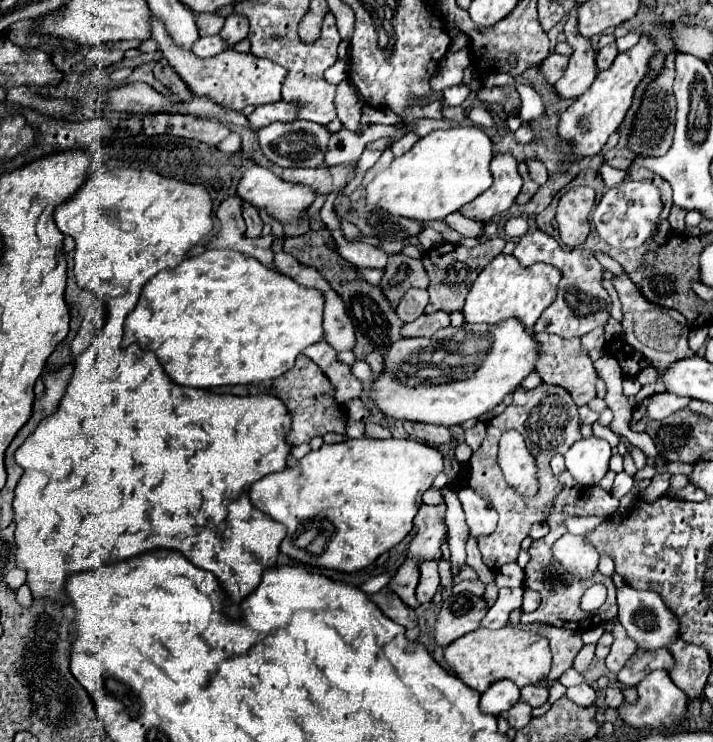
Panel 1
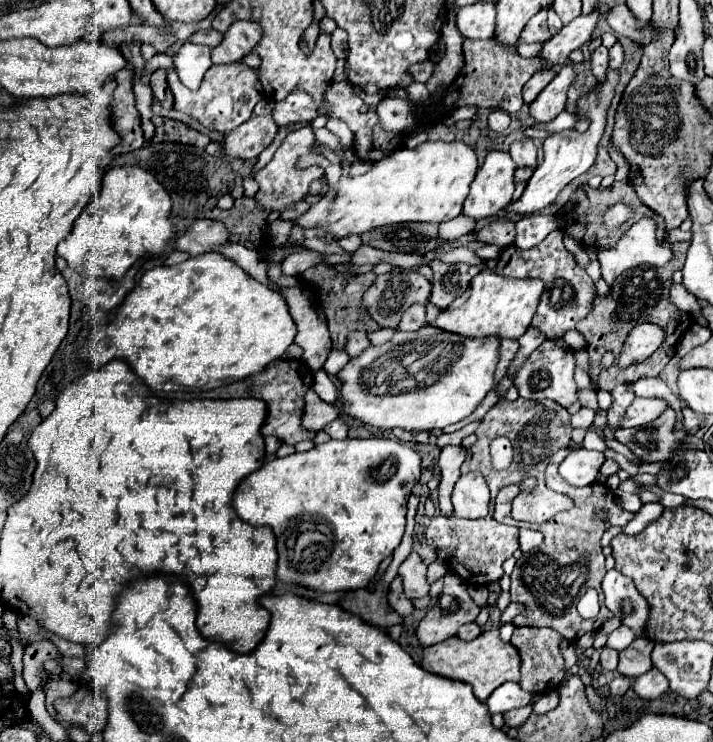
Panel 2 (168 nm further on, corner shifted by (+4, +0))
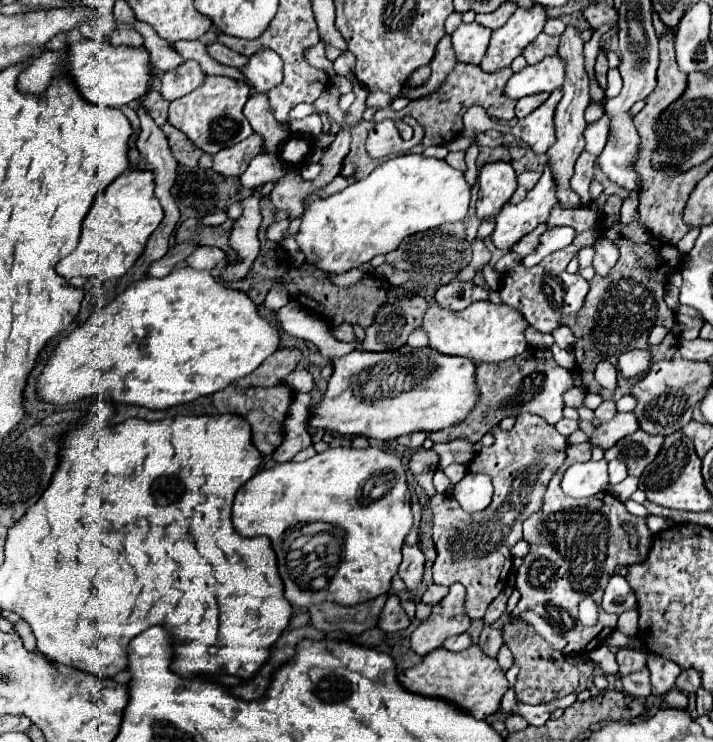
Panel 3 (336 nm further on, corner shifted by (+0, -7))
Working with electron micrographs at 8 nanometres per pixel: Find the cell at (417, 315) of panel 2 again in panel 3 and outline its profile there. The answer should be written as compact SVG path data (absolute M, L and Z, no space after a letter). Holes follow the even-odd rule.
M419 326L419 328L417 328L415 332L411 332L411 336L409 336L409 344L411 344L413 348L427 346L427 342L429 342L429 336L427 336L427 332L425 332L423 326Z

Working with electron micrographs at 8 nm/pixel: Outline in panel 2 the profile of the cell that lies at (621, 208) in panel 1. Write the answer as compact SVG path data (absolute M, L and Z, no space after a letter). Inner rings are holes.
M617 203L615 207L611 207L611 209L605 213L605 225L607 225L609 229L617 229L617 227L621 227L623 223L627 223L631 217L633 217L633 211L631 211L625 203Z

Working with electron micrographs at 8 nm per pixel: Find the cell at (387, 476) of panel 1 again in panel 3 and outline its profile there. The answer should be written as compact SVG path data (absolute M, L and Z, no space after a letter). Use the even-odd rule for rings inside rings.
M329 448L321 454L315 454L313 458L305 460L305 462L283 462L271 470L263 470L263 472L257 472L251 480L247 480L235 494L235 500L233 500L233 512L231 512L231 520L233 520L233 526L239 534L243 536L267 536L271 538L273 542L273 550L277 554L277 560L279 560L279 574L281 574L281 580L283 580L283 586L285 586L285 598L295 604L295 606L301 606L301 608L309 608L311 604L317 604L317 602L337 602L337 604L343 604L343 606L355 606L355 604L361 604L361 602L367 602L371 598L377 598L379 594L385 594L389 592L391 588L391 578L397 574L397 566L401 564L401 548L403 548L403 542L413 526L413 514L411 514L411 504L409 504L409 488L407 488L407 476L405 476L405 464L403 460L397 456L397 454L391 454L391 452L383 452L379 448L365 448L365 450L355 450L355 448ZM313 522L325 522L321 524L323 528L331 526L333 532L325 532L325 530L319 530L319 532L307 532L303 534L303 526L305 524L313 524ZM337 540L339 542L339 554L327 554L329 552L329 544Z

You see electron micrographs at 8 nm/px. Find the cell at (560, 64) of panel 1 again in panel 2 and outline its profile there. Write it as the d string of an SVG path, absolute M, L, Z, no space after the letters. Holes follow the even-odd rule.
M549 69L549 71L537 71L529 81L527 85L523 87L523 101L525 103L531 103L547 85L549 81L555 77L555 69Z

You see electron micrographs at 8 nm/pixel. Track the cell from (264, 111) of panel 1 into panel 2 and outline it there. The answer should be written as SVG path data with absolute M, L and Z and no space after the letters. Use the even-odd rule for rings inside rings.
M253 115L241 127L233 129L225 135L223 153L231 159L243 161L257 161L259 153L271 145L277 135L277 123L271 117L257 117Z

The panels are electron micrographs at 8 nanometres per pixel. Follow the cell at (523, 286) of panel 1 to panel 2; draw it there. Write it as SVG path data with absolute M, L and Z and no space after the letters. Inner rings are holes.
M483 269L471 283L471 297L459 309L445 309L431 321L433 327L451 331L463 337L497 337L519 339L531 325L531 317L539 305L543 283L541 279L505 279Z

